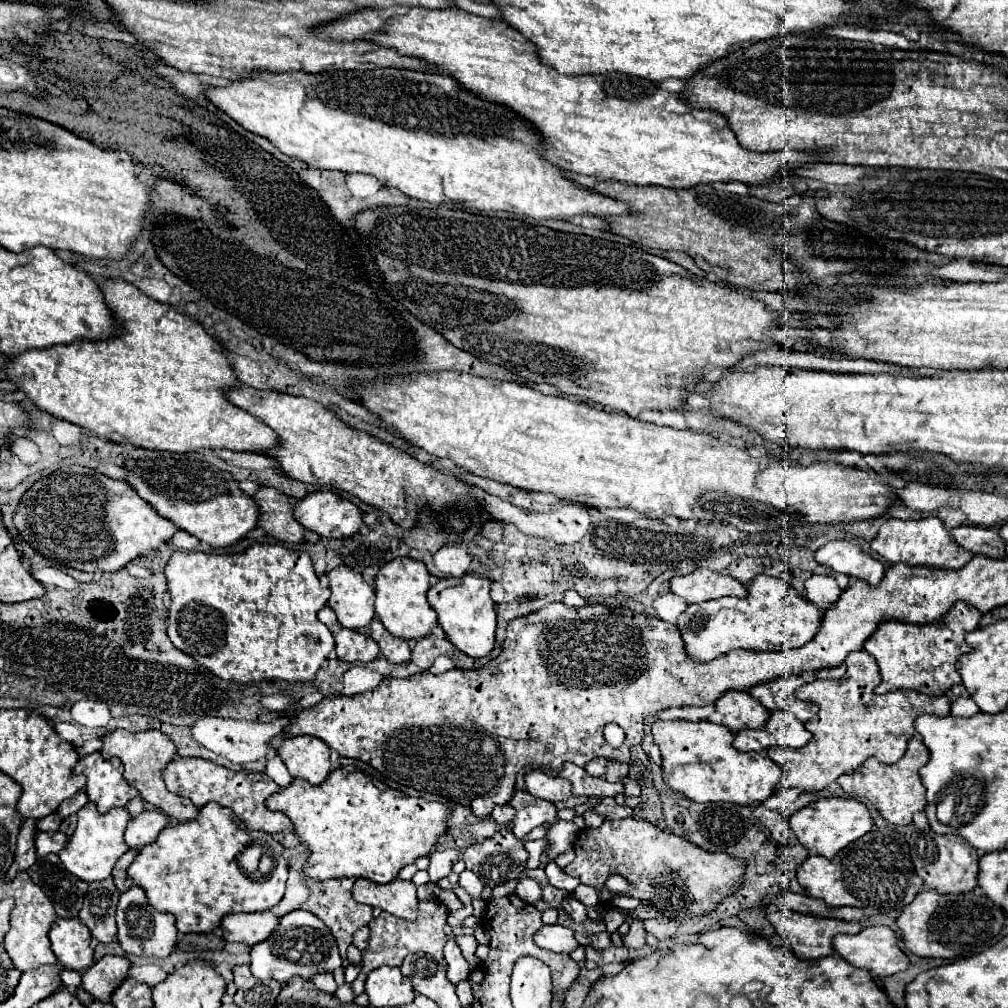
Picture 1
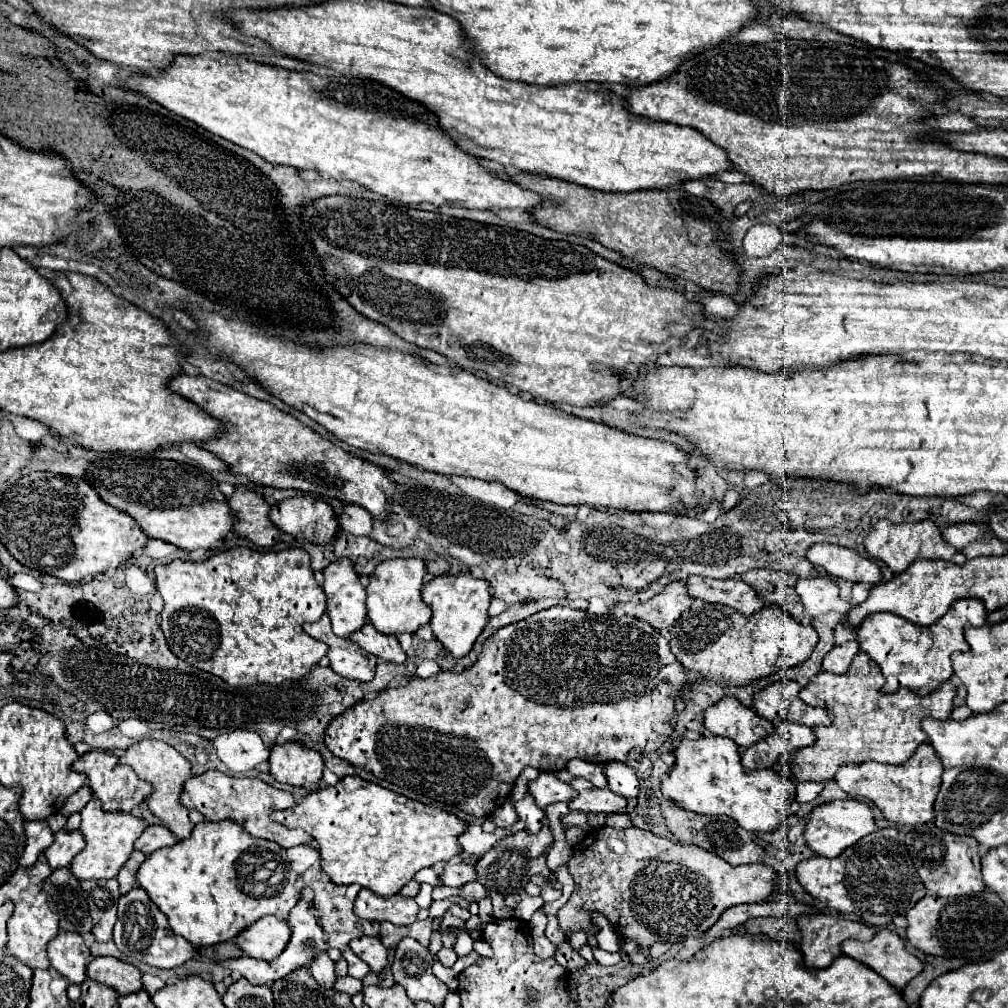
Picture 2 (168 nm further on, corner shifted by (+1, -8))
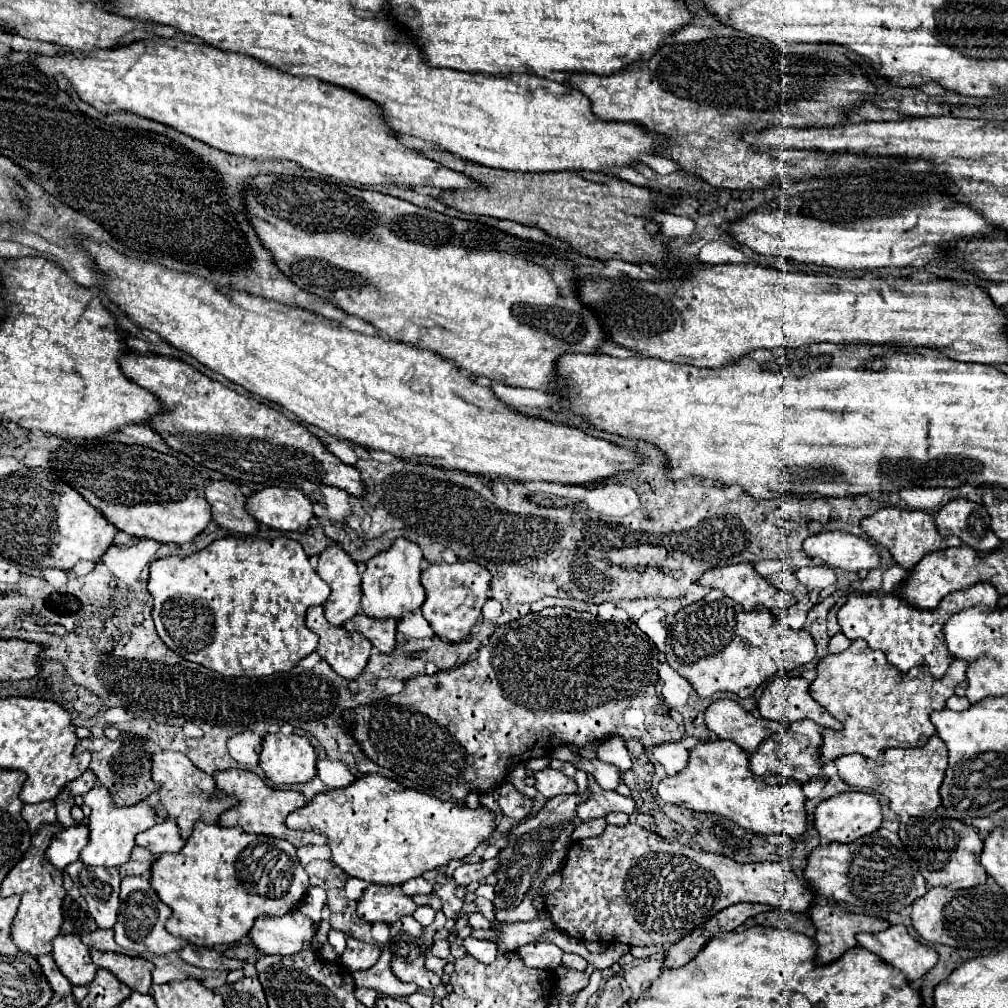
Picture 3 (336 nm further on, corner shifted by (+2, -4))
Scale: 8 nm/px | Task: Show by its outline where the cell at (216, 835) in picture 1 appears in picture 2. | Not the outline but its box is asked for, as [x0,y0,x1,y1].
[135,819,299,947]

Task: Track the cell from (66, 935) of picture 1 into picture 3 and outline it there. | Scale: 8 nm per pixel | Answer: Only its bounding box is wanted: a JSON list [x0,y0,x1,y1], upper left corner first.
[52,935,96,985]

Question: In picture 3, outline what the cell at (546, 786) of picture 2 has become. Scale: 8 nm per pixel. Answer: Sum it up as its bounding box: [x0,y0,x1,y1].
[534,767,578,799]

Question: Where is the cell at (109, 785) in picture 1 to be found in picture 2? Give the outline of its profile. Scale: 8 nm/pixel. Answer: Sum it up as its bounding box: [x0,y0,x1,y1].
[73,749,151,813]

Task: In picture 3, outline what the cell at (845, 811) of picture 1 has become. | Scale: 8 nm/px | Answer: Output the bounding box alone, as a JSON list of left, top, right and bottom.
[814,791,882,843]

